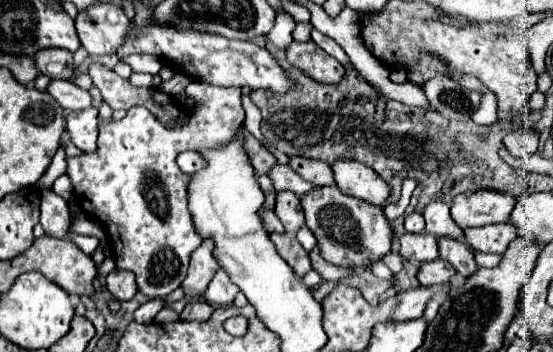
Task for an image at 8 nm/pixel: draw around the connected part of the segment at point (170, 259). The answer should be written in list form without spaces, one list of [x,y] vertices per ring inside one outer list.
[[[203,82],[189,84],[189,96],[195,100],[191,110],[185,110],[173,126],[165,126],[147,108],[131,108],[119,122],[101,122],[101,134],[97,150],[81,156],[67,158],[67,174],[73,182],[73,194],[79,208],[93,214],[107,226],[109,244],[115,252],[115,264],[119,270],[129,270],[137,278],[139,292],[149,298],[167,296],[179,288],[187,274],[191,252],[201,246],[201,238],[195,234],[189,210],[187,210],[187,174],[179,170],[175,158],[185,150],[215,148],[227,142],[243,124],[245,110],[241,106],[241,88],[217,88]]]

